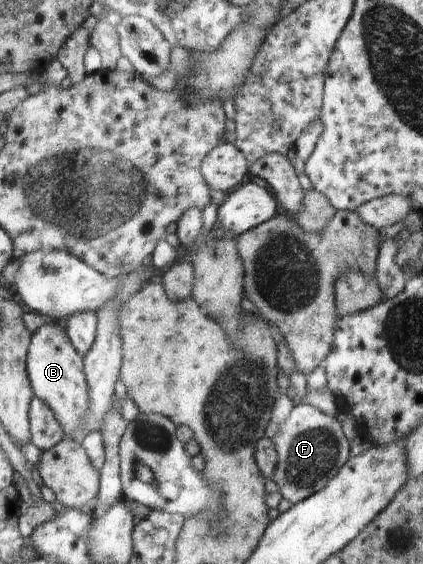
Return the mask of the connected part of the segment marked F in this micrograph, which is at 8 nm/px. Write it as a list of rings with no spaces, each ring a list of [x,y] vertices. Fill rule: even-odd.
[[[301,400],[295,402],[287,419],[279,424],[279,431],[272,442],[278,453],[272,480],[279,486],[282,497],[292,504],[323,489],[350,458],[350,441],[345,437],[338,418]]]

